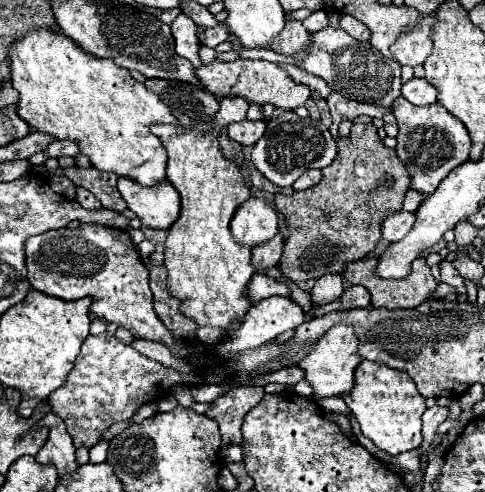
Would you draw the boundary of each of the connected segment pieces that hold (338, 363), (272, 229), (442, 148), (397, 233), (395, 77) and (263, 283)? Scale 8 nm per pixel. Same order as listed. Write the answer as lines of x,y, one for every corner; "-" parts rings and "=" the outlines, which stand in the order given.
339,324
339,326
333,326
317,342
315,350
311,354
307,354
299,362
299,368
305,370
305,380
313,388
313,400
319,402
325,396
343,396
343,394
351,392
351,388
353,388
353,372
355,372
359,362
361,362
361,358
357,354
357,338
355,338
353,328
345,326
345,324
=
251,196
237,208
231,220
231,234
239,244
255,248
277,234
277,222
277,212
267,202
=
399,96
393,104
393,114
399,126
397,134
397,156
405,164
411,176
411,188
419,190
425,198
433,194
439,182
457,166
469,160
469,132
461,120
455,120
441,104
415,106
=
399,210
399,212
393,212
391,216
387,216
381,224
381,234
387,242
397,242
401,240
413,226
415,222
415,214
411,212
405,212
405,210
=
331,26
313,34
311,52
303,60
301,68
323,78
331,90
357,102
387,108
401,94
401,66
397,64
397,60
385,58
369,42
359,42
351,38
345,30
335,30
=
255,274
251,278
251,286
249,286
249,298
251,302
259,302
263,298
269,298
269,296
291,296
291,290
283,284
283,282
275,282
273,278
269,276
263,276
263,274

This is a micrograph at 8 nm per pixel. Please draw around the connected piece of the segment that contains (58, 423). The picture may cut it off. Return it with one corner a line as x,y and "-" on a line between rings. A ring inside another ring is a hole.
51,412
43,418
43,424
49,426
49,438
37,452
35,460
41,464
53,464
59,476
75,472
79,464
75,458
75,444
71,440
71,434
65,430
65,422

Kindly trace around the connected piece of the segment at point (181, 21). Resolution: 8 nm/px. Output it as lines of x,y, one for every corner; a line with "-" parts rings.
179,14
175,22
171,24
171,32
175,38
175,52
183,58
187,58
195,68
201,68
203,62
199,58
199,38
197,38
197,26
187,14

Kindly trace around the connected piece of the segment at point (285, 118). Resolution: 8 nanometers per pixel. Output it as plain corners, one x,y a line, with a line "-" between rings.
291,110
277,112
267,122
265,134
259,138
259,142
253,148
251,160
253,166
273,184
277,186
293,186
293,182
311,168
325,168
329,166
337,156
337,146
333,136
329,134
329,128
317,120
317,118
301,118

